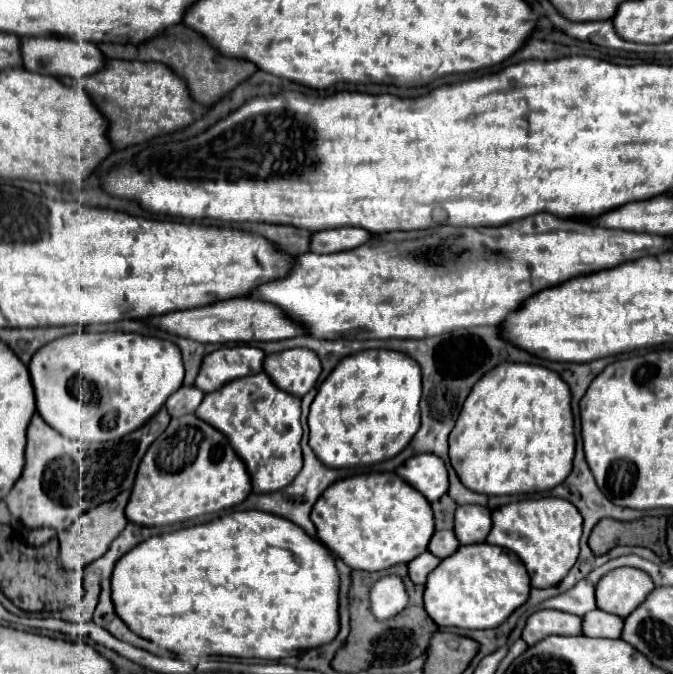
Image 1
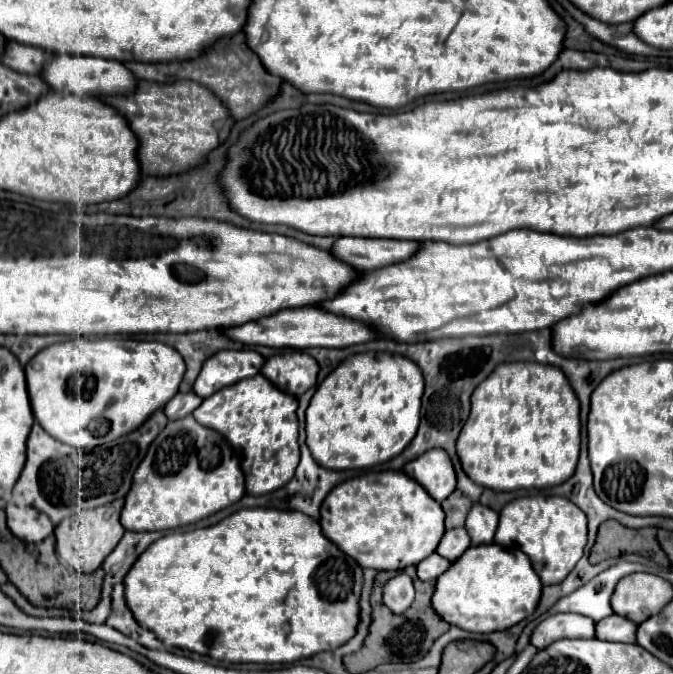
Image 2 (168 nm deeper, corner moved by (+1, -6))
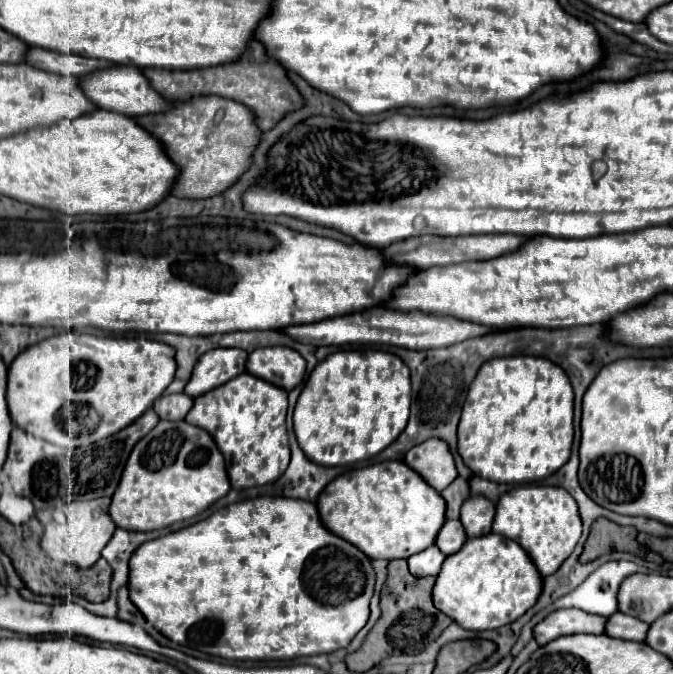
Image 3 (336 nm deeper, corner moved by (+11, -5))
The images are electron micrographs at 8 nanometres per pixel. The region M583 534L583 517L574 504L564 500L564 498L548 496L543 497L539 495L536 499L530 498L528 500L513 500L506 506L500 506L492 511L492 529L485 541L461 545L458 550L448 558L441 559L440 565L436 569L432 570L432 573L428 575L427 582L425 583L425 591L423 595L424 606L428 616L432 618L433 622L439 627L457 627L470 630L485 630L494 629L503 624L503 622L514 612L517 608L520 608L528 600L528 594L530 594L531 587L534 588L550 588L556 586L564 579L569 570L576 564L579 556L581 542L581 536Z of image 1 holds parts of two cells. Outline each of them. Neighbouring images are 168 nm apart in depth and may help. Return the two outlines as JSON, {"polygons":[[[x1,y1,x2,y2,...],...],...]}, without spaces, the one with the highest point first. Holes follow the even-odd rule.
{"polygons":[[[539,495,536,499,513,500,492,511,492,529,485,540,518,555,530,576,531,587,550,588,564,579,579,556,583,517,564,498]],[[488,542,461,545,448,558,441,559,440,565,432,570,425,583,423,595,424,606,428,616,439,627,457,627,470,630,494,629,520,608,528,600,531,581,524,562,518,555,510,553,501,546,493,546]]]}

